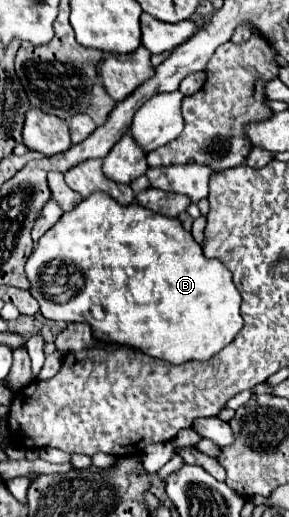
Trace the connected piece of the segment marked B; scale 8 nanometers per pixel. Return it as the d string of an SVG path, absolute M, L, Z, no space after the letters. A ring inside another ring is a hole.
M94 192L92 196L84 198L82 204L78 204L70 212L64 212L62 218L40 240L34 242L32 256L26 262L26 276L28 276L28 282L30 282L30 292L38 300L40 312L42 312L42 316L46 320L88 322L94 328L94 334L100 340L126 344L126 346L136 346L136 348L142 348L144 352L148 352L150 356L158 356L158 358L174 362L174 364L182 364L186 360L208 360L210 356L220 352L226 344L230 344L234 340L234 336L238 334L238 330L242 328L242 316L240 316L240 300L242 298L240 298L240 294L238 294L226 266L222 262L218 262L218 260L206 258L202 254L202 246L194 240L194 236L188 230L184 230L184 226L182 226L182 222L178 218L166 218L162 214L150 212L148 208L142 208L136 202L132 202L130 206L120 206L106 192ZM92 304L100 304L104 308L104 312L106 312L104 320L96 322L96 320L90 318L90 306Z

